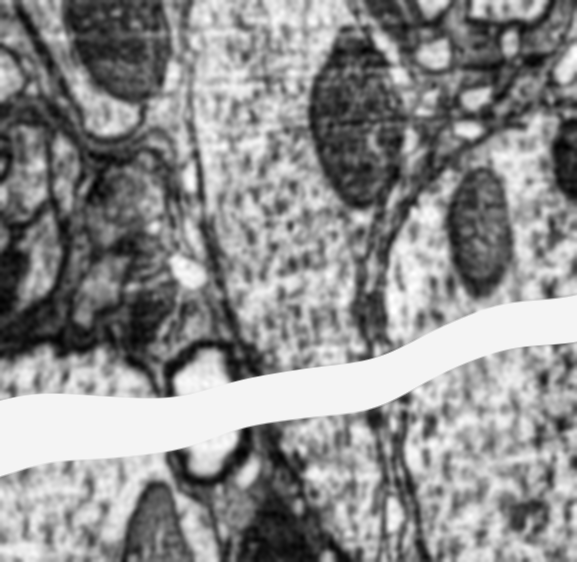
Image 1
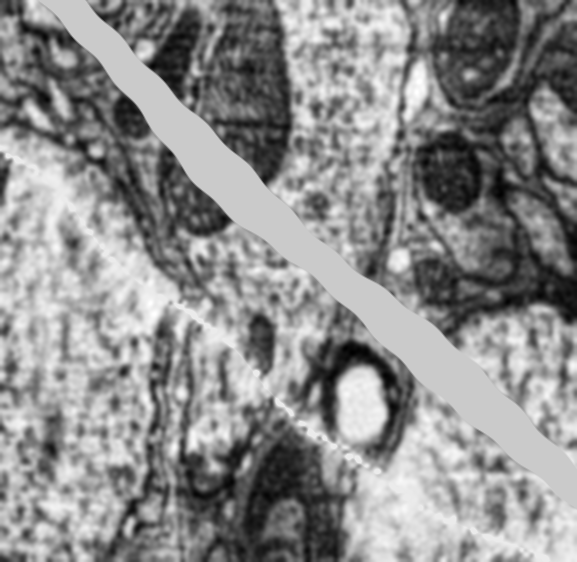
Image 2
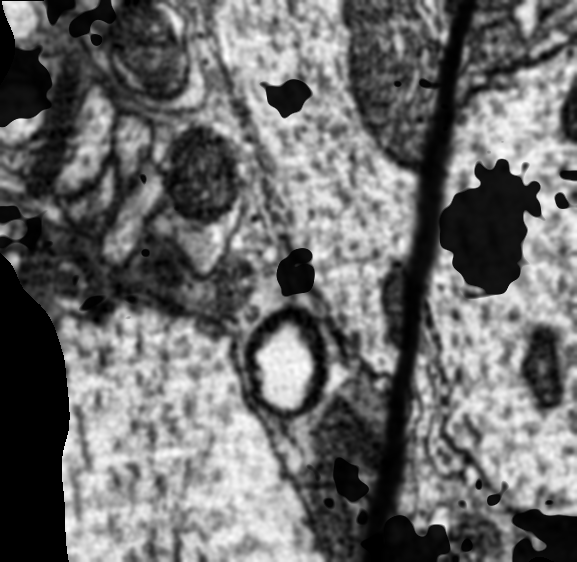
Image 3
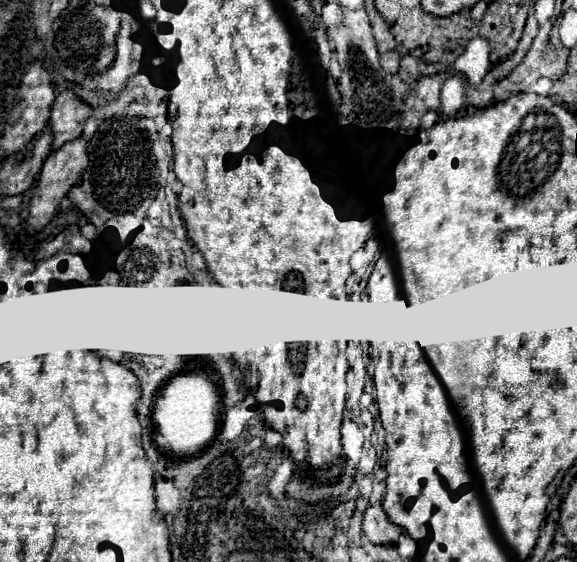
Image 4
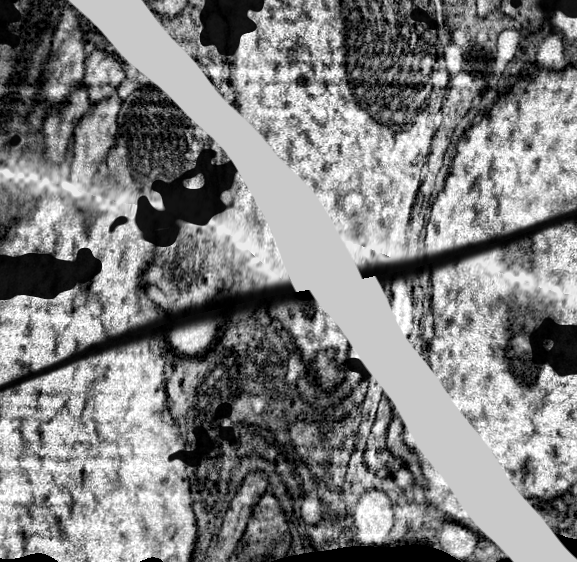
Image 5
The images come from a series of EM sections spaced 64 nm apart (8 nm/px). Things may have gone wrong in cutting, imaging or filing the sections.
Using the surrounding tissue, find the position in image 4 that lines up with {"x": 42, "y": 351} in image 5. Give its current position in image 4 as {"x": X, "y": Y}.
{"x": 4, "y": 422}

